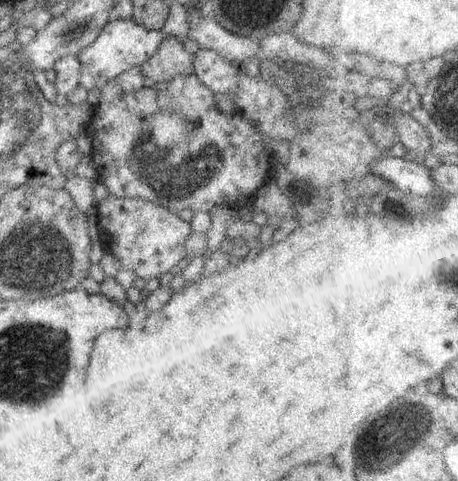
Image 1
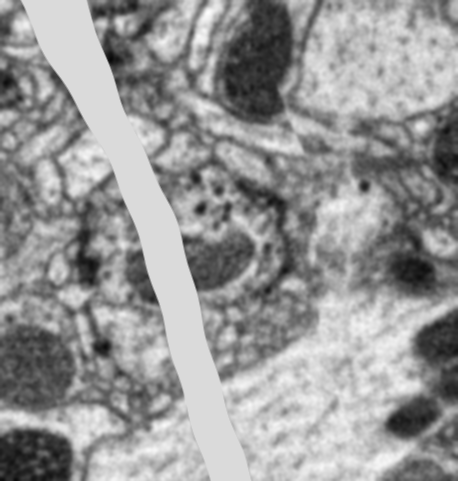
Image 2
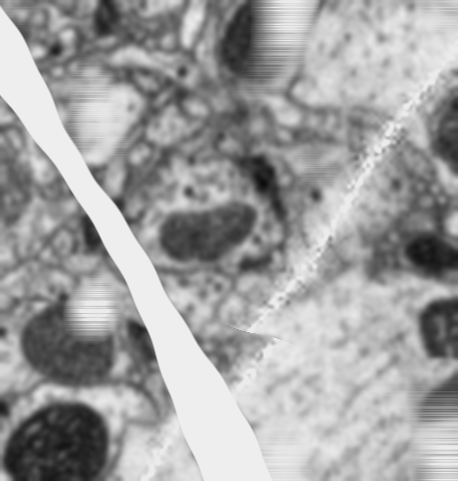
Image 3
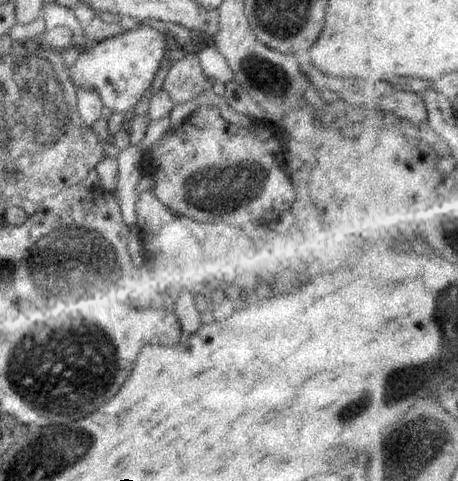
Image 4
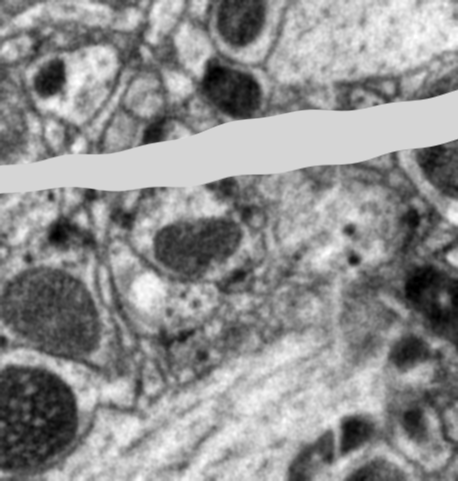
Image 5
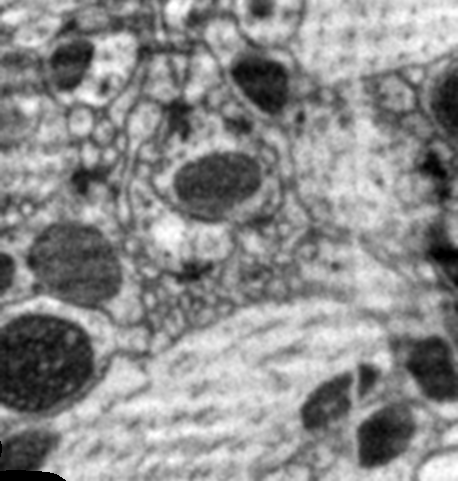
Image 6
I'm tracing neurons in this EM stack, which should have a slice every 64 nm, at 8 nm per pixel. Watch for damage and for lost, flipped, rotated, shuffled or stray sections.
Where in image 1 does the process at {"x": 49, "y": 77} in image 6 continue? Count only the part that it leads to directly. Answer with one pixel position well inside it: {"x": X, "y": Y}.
{"x": 123, "y": 44}

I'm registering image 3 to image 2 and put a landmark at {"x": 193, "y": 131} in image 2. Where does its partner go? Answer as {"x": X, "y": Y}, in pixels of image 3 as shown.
{"x": 188, "y": 98}

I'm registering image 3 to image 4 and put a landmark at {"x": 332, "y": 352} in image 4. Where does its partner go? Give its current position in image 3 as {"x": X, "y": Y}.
{"x": 361, "y": 385}

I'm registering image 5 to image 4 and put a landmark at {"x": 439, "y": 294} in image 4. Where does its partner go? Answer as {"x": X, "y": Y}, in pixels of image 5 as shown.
{"x": 394, "y": 332}

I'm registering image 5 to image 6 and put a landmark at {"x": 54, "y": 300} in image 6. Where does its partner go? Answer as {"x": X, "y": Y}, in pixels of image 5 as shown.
{"x": 35, "y": 351}

